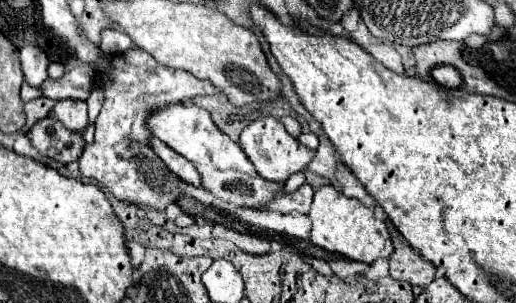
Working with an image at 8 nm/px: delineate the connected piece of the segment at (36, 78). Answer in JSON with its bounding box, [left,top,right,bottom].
[19,44,49,86]

